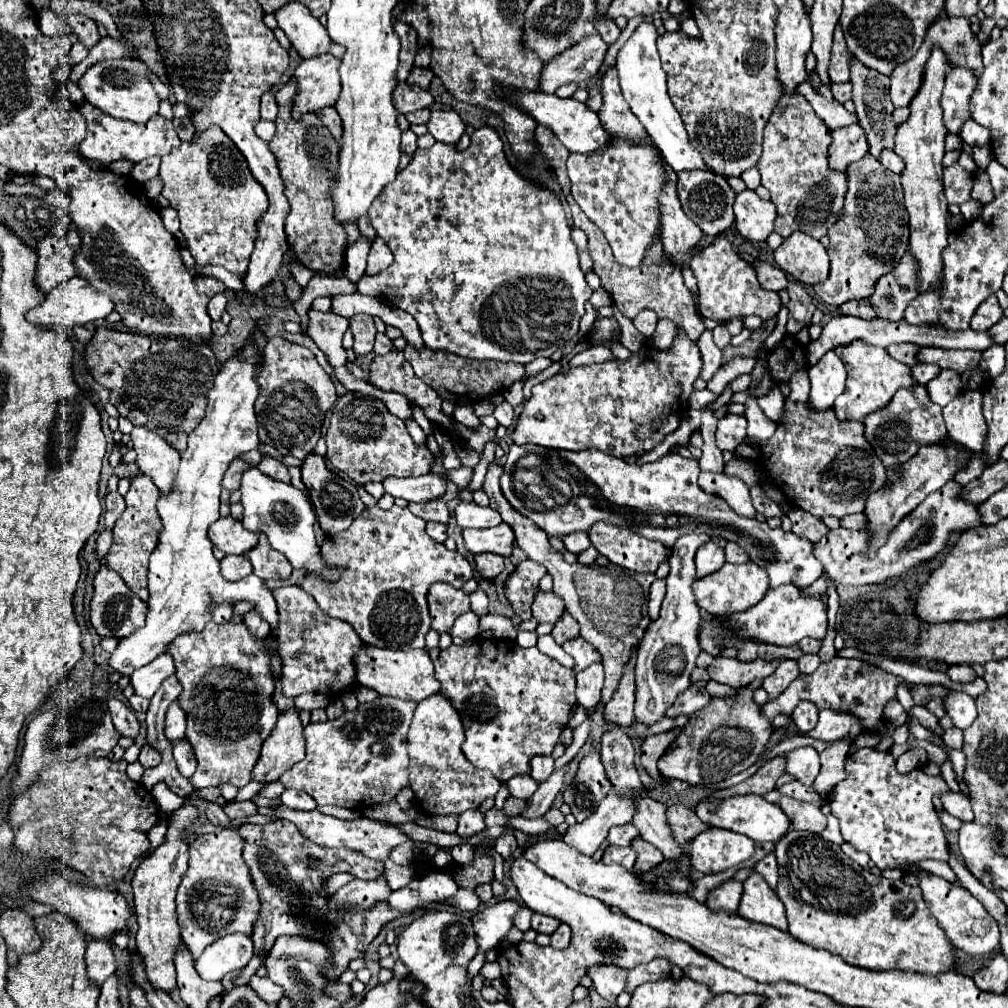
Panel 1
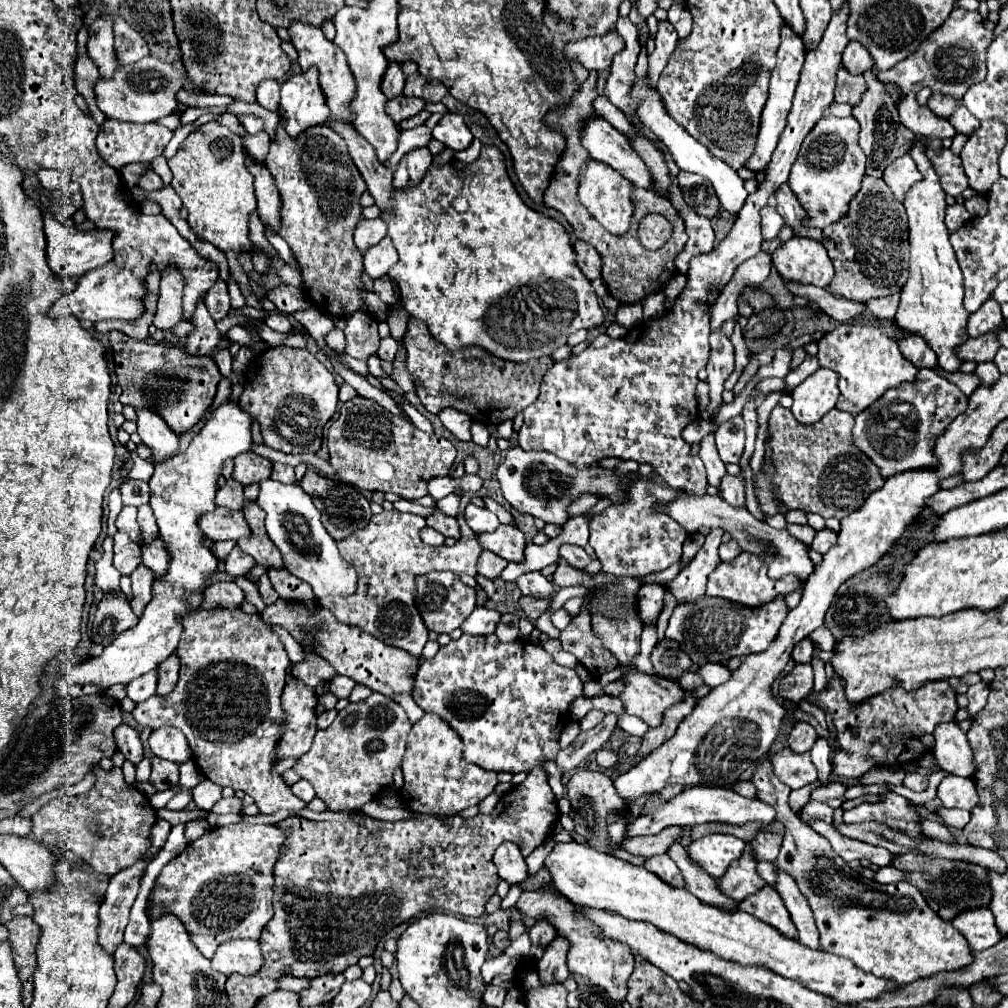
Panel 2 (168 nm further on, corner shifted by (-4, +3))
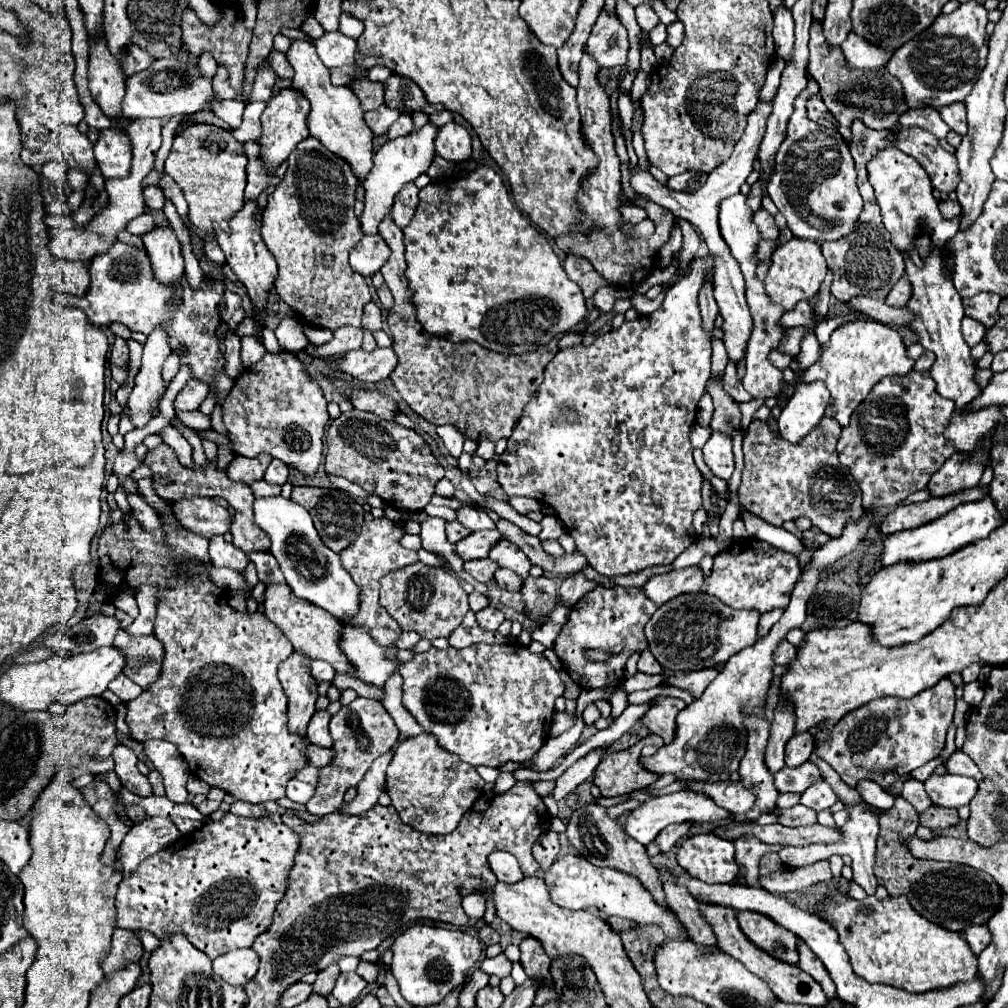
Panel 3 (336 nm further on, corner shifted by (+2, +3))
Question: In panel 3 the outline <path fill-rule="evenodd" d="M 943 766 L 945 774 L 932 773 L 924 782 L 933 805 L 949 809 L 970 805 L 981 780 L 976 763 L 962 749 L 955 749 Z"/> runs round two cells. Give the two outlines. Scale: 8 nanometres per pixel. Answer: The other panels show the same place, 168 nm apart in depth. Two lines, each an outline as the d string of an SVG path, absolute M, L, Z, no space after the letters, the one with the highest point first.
M955 749L947 760L944 760L943 766L945 773L968 776L974 778L977 781L981 780L981 772L978 766L966 752L962 749Z
M932 773L924 786L933 805L958 809L970 805L979 788L979 781L968 776Z

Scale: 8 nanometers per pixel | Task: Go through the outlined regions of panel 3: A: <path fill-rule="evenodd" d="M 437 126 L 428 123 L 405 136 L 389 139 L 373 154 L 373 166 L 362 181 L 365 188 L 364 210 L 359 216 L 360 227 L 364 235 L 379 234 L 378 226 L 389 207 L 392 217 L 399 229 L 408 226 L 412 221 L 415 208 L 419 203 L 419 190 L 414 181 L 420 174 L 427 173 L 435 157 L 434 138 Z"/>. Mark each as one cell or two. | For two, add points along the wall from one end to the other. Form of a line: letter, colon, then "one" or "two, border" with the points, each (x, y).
A: two, border (413, 181), (409, 181), (393, 198), (391, 207)

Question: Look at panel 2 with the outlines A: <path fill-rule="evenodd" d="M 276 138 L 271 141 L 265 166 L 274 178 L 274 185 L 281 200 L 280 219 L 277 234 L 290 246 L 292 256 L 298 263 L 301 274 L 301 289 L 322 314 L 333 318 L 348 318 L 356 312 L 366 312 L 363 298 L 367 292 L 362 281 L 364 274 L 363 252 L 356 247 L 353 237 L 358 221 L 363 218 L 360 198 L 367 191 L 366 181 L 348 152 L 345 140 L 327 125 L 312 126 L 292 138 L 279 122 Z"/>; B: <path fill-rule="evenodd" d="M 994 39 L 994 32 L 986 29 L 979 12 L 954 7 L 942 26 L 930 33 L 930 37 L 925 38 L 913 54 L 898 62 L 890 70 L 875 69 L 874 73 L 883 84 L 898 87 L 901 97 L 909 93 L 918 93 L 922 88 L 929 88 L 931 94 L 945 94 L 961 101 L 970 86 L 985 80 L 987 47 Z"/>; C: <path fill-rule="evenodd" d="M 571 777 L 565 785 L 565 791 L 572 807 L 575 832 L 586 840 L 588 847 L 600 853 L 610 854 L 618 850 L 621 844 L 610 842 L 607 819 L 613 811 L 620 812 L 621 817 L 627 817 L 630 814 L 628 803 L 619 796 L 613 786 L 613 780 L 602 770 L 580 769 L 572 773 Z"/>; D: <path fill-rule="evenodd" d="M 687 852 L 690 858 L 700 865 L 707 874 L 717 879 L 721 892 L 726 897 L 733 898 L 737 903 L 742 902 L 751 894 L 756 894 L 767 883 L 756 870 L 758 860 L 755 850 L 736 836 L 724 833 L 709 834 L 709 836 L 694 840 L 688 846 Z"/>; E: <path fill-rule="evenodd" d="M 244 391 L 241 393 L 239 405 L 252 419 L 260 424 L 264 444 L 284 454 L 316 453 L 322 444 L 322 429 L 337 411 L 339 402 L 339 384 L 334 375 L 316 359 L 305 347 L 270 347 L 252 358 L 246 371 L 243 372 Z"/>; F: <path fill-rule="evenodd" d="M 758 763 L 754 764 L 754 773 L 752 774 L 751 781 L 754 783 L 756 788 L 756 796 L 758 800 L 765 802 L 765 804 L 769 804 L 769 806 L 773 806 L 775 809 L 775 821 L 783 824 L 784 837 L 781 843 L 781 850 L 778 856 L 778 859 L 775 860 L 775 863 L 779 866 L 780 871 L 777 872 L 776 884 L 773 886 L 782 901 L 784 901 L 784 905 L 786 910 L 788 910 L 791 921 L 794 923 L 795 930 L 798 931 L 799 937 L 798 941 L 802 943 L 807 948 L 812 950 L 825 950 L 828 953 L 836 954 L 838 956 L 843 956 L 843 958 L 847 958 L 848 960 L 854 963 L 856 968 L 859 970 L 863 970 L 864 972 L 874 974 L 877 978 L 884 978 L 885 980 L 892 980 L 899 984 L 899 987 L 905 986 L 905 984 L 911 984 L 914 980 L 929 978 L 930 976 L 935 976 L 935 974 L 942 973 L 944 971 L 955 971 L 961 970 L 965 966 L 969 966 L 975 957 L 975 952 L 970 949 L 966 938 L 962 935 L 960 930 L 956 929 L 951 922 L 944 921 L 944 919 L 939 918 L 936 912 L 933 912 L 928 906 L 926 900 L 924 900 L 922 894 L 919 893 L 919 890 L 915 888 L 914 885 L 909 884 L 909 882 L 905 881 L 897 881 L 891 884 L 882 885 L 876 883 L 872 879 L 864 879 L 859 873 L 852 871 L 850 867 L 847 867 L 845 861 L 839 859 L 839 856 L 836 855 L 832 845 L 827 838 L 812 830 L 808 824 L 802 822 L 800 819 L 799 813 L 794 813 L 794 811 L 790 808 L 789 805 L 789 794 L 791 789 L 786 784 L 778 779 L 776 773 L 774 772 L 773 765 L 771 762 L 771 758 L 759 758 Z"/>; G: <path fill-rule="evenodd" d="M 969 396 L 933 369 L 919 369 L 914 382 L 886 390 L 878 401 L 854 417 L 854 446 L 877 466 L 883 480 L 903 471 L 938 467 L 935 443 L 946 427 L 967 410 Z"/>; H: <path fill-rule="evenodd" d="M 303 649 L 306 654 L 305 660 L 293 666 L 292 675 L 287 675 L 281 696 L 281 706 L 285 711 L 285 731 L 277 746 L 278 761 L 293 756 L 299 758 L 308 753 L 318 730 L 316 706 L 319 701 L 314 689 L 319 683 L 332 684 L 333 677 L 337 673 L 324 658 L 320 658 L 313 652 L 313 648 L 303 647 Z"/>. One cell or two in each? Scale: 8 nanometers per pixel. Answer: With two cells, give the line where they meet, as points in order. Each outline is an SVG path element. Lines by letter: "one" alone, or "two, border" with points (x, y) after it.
A: one
B: one
C: one
D: two, border (747, 844), (741, 855), (717, 879)
E: one
F: two, border (780, 870), (785, 871), (793, 879), (797, 888), (805, 897), (813, 915), (821, 948)
G: one
H: two, border (291, 675), (303, 681), (314, 688)

